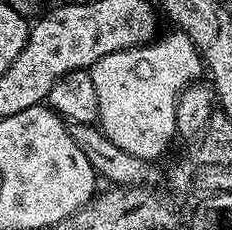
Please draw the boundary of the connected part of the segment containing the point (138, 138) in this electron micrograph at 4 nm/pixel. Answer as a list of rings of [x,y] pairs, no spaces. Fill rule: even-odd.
[[[170,33],[146,46],[113,52],[90,68],[99,101],[98,125],[117,148],[138,158],[156,160],[166,152],[171,138],[176,137],[175,105],[179,94],[201,74],[199,51],[189,36]]]

